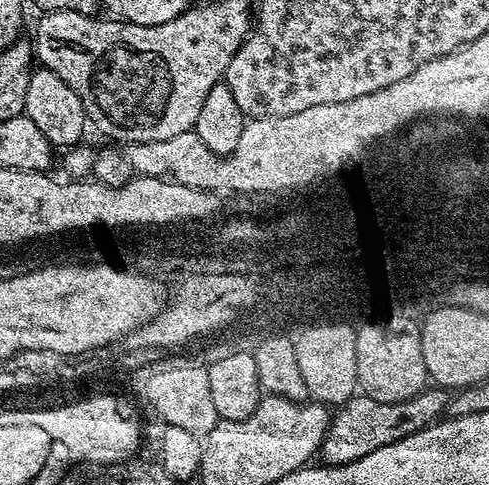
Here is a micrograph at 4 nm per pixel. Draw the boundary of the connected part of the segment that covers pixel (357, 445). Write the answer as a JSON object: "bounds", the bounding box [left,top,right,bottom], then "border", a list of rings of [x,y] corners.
{"bounds":[319,388,450,466],"border":[[[426,388],[421,393],[399,403],[379,403],[378,400],[366,396],[354,396],[332,415],[329,431],[326,432],[319,451],[320,461],[326,466],[346,466],[375,452],[375,448],[390,446],[415,432],[426,430],[444,413],[450,397],[450,391],[445,388]]]}

